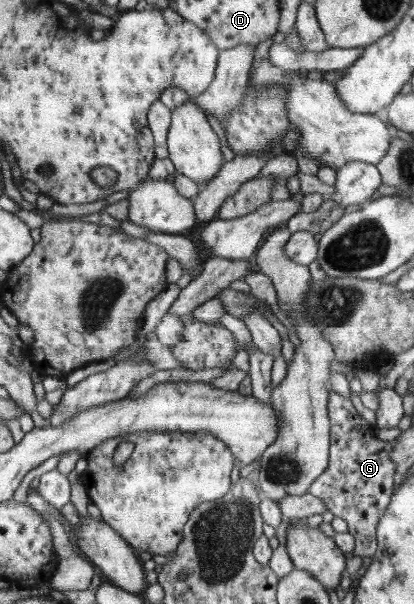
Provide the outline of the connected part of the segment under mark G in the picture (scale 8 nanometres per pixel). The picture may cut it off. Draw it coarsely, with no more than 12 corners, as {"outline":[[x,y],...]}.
{"outline":[[331,390],[327,469],[307,493],[376,553],[392,443]]}

